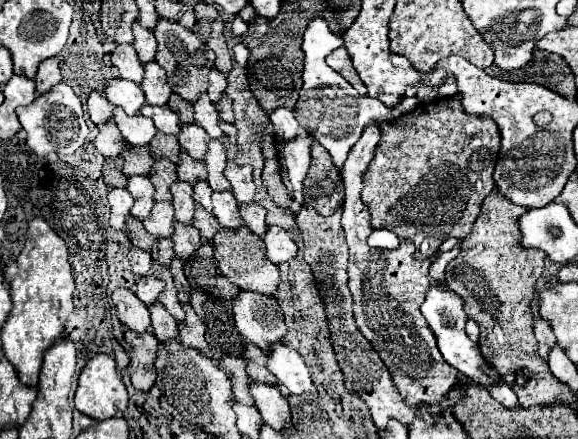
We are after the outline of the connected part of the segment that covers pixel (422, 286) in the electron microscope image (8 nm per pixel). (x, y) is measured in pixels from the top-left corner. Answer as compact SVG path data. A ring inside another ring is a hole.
M373 121L373 125L365 127L365 133L361 139L353 145L345 167L343 167L343 183L345 183L345 209L341 225L345 229L347 245L349 245L349 291L353 295L353 315L357 321L359 331L363 337L373 345L373 349L379 353L385 367L391 371L391 377L407 405L417 403L437 403L449 389L457 383L457 369L447 365L437 349L435 335L431 333L425 317L421 315L419 307L427 295L427 289L431 287L429 279L429 267L435 261L435 257L427 261L413 259L413 243L405 241L395 251L383 251L373 249L367 245L367 237L372 232L370 224L371 216L367 207L361 201L361 189L363 189L363 173L373 159L375 147L379 143L381 131L379 121Z

